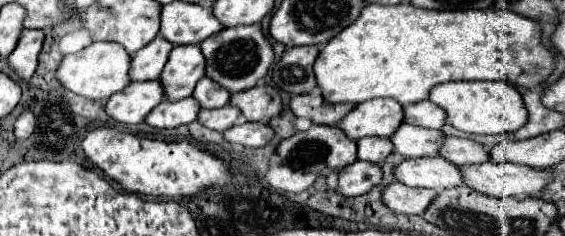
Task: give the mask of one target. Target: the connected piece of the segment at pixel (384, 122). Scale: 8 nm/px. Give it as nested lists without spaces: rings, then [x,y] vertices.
[[[390,98],[368,100],[356,104],[338,128],[352,140],[364,136],[390,136],[402,124],[402,106]]]

